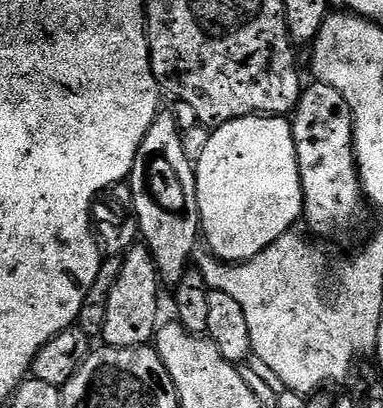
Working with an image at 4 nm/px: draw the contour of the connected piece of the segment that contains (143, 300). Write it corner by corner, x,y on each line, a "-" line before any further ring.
136,244
122,257
123,267
113,290
109,293
105,322
101,331
106,345
117,348
146,346
154,339
156,330
161,325
159,319
159,270
146,245

